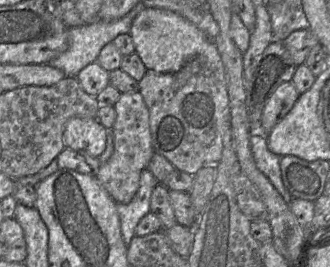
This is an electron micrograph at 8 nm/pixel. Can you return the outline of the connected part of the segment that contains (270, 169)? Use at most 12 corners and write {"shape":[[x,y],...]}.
{"shape":[[251,134],[257,168],[270,180],[287,204],[281,156],[269,150],[266,135]]}

